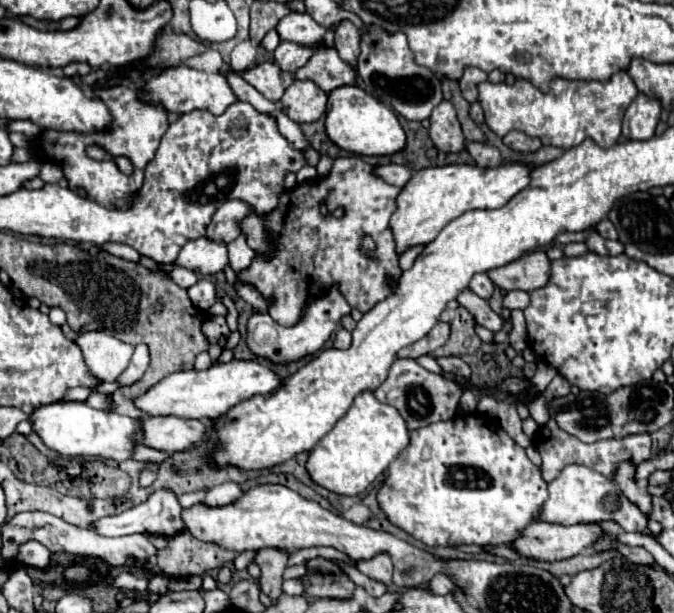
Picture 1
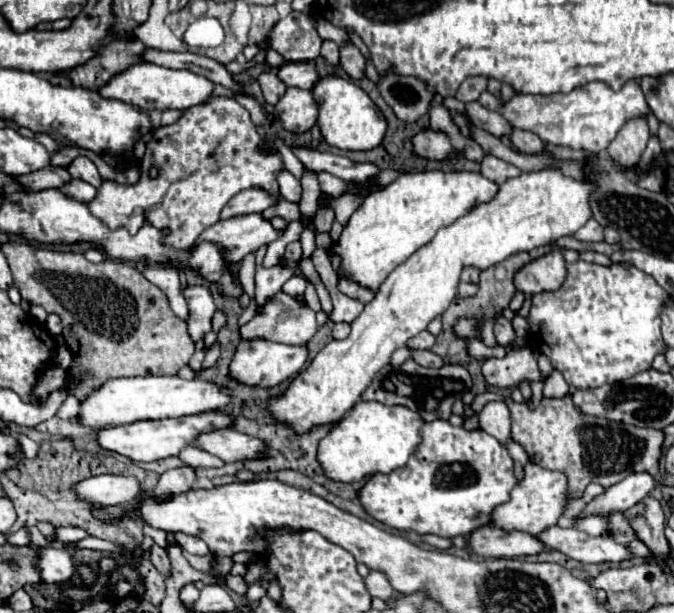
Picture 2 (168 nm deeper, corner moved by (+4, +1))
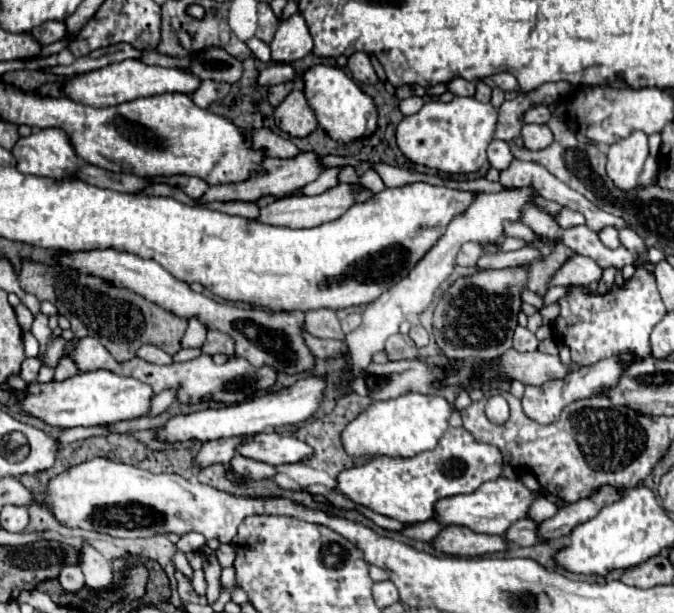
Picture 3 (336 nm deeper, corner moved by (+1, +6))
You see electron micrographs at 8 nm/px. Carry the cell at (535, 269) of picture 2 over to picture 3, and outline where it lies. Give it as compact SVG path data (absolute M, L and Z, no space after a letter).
M572 256L552 278L552 286L590 286L602 278L604 268L600 268L592 258L588 256Z

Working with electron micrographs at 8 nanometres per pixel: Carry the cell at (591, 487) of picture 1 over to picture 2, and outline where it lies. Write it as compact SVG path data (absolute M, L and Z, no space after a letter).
M533 461L525 465L525 477L523 481L511 491L511 499L505 505L499 505L493 511L493 525L501 529L513 529L513 531L527 531L533 535L539 535L541 531L557 525L559 517L565 513L567 503L571 497L567 495L567 477L561 471L549 471Z

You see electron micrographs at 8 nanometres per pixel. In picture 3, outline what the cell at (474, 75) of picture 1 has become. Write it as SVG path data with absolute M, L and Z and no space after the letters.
M508 72L494 74L494 76L486 78L484 82L486 82L488 86L498 86L498 88L502 88L504 92L508 92L508 90L516 90L516 92L520 92L520 84L516 84L516 78L514 78L512 74L508 74Z

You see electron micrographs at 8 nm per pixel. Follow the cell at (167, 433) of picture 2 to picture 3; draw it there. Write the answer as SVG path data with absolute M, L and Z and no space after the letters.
M308 376L302 380L296 380L292 386L268 392L264 396L258 396L254 400L222 406L222 408L208 408L202 412L192 412L184 416L172 418L164 428L158 430L158 438L164 442L178 442L178 440L216 440L216 438L228 438L228 436L242 436L242 434L258 434L258 432L270 432L282 426L292 426L310 420L322 400L324 390L328 388L328 376Z

